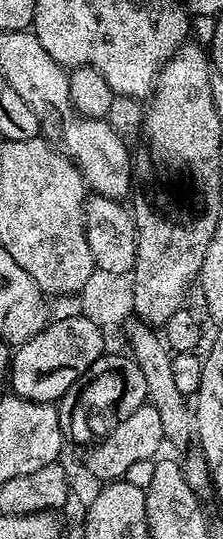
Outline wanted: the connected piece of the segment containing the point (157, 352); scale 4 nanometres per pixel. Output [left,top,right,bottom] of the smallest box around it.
[126,320,197,448]

